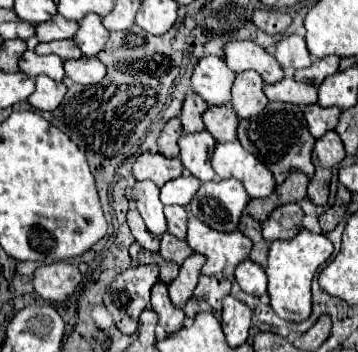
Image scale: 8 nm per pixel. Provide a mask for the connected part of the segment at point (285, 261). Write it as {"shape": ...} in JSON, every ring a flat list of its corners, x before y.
{"shape":[[299,230,289,240,275,240,269,246,269,260,265,266,267,274,267,292,271,298,271,308,275,314,287,322,307,320,311,314,311,278,319,266,329,260,333,244,325,234,315,234,309,230]]}

